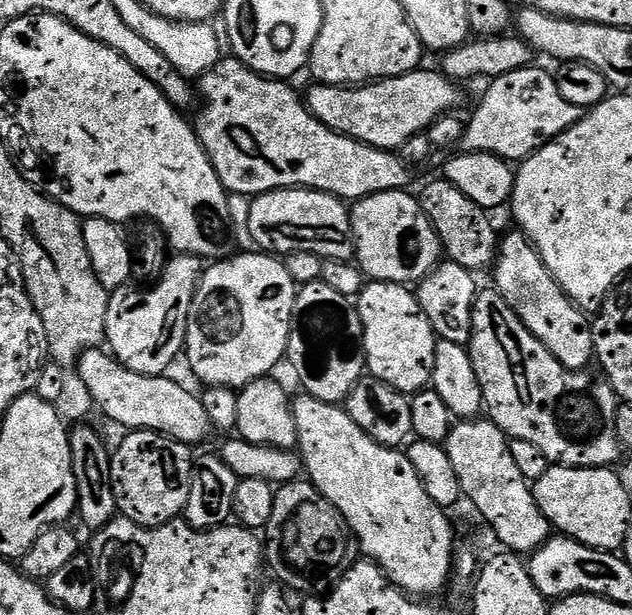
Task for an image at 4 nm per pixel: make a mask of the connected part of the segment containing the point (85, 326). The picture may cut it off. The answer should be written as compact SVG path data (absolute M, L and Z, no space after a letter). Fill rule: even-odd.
M93 271L90 275L22 275L26 292L44 321L48 355L63 369L77 364L82 352L97 348L106 337L106 314L111 292L100 285Z

